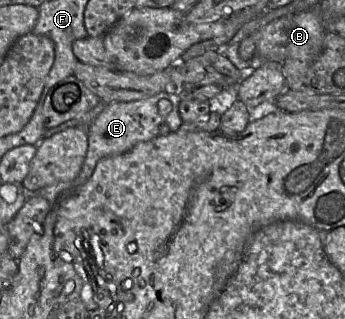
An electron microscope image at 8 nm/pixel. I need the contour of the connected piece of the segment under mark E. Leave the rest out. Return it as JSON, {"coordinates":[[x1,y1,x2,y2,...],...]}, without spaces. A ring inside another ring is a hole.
{"coordinates":[[161,92,144,100,107,104,88,128,88,149,79,175,73,181,44,187,32,194,37,194,51,204,55,204,62,193,86,183,100,159,125,153,137,143,157,137,160,135,159,125,163,122,166,122,170,132,178,131,183,123,179,114,180,100,181,97,177,93],[161,99,168,100,172,105,172,109,166,118,163,118,158,111,158,102]]}

